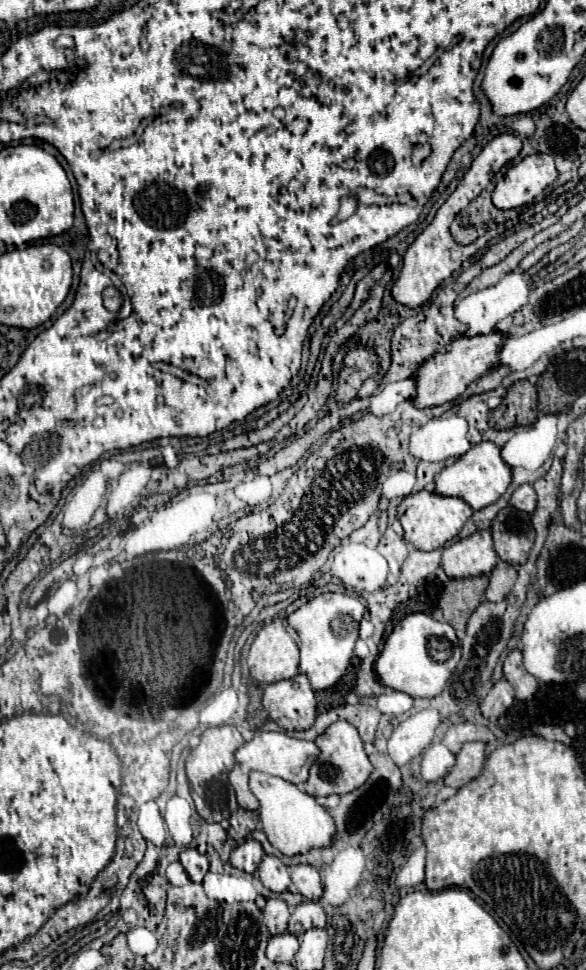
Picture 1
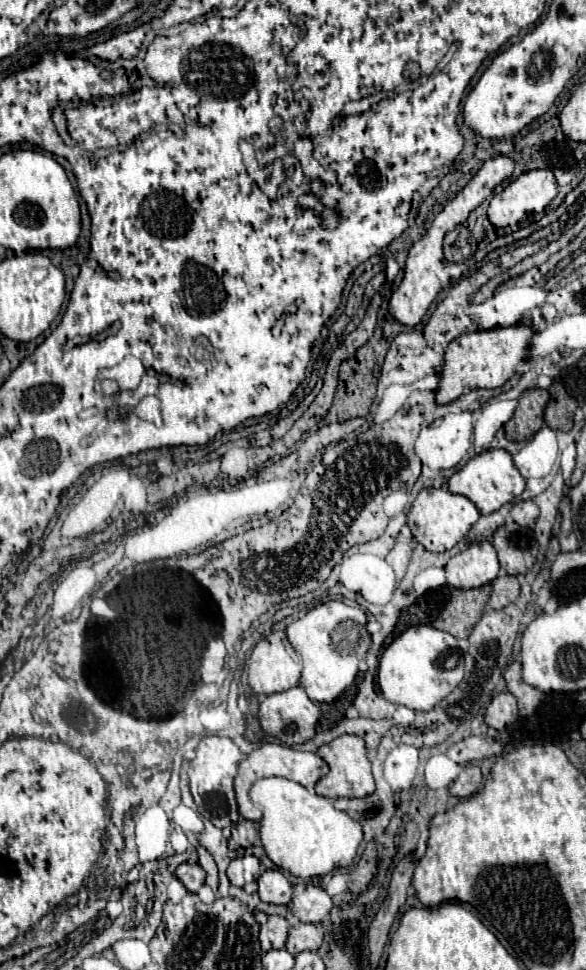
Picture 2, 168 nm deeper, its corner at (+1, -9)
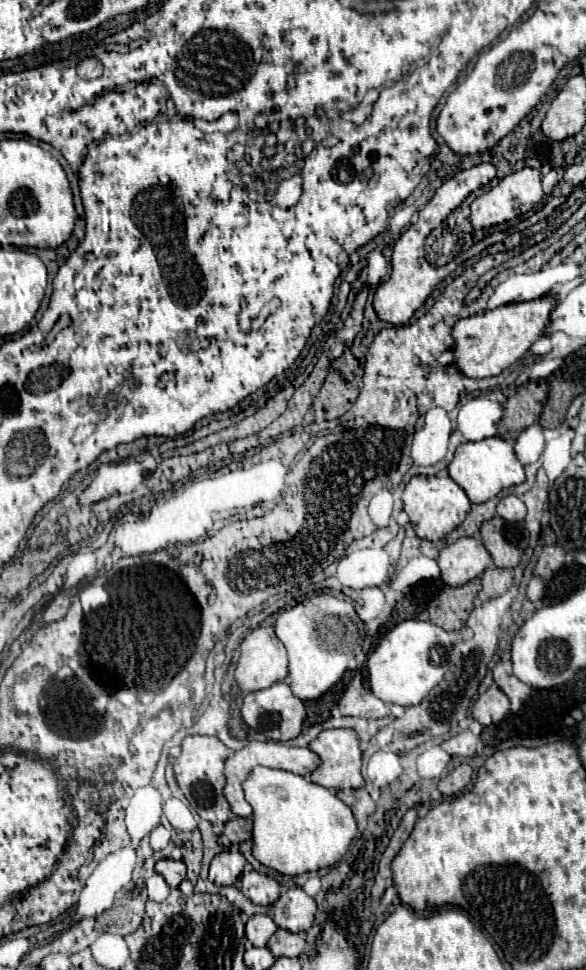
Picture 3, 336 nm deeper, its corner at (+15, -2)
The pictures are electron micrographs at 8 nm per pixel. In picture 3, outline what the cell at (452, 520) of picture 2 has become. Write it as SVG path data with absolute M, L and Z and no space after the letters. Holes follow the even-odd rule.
M413 476L403 490L403 504L405 512L409 514L411 526L415 528L419 538L437 542L453 532L469 514L471 502L465 490L449 476Z

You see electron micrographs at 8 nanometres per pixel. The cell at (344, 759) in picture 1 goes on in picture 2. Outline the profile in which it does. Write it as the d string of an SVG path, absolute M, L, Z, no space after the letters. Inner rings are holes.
M341 735L335 741L319 747L319 757L329 765L329 773L317 781L315 793L327 799L337 797L367 797L375 791L375 781L371 775L371 765L367 761L367 751L361 737L355 735Z

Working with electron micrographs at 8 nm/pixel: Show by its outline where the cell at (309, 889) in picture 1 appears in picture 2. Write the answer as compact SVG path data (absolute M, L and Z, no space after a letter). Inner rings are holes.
M299 883L293 887L293 899L289 907L301 921L319 923L329 917L333 901L319 885Z

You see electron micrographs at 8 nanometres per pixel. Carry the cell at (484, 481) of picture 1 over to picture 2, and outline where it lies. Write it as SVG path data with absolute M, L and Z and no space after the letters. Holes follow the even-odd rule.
M487 449L487 451L483 451L475 457L471 457L465 467L455 471L449 477L447 487L449 487L451 493L463 495L469 501L473 501L475 507L479 509L479 513L487 515L487 513L493 513L493 511L501 509L505 503L513 501L513 497L521 495L523 489L525 489L525 479L515 469L515 465L511 461L511 455L505 449Z

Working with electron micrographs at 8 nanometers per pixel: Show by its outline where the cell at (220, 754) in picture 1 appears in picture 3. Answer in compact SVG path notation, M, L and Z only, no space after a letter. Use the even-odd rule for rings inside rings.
M187 736L183 740L181 756L175 760L175 778L191 808L211 824L225 824L229 820L231 808L227 798L223 796L225 774L223 762L229 758L231 750L215 736Z

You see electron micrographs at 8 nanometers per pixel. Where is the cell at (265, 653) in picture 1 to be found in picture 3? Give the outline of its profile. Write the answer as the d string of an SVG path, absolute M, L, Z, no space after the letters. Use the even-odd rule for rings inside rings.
M271 626L251 630L241 642L235 680L243 692L269 688L287 678L287 650Z

